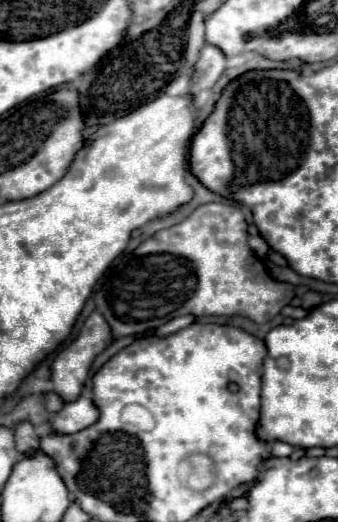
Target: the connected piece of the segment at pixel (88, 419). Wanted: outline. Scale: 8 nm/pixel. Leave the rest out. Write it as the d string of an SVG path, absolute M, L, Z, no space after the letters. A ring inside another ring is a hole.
M81 395L77 401L63 405L63 409L55 415L51 429L55 433L77 433L85 427L93 425L99 419L99 411L91 397Z

